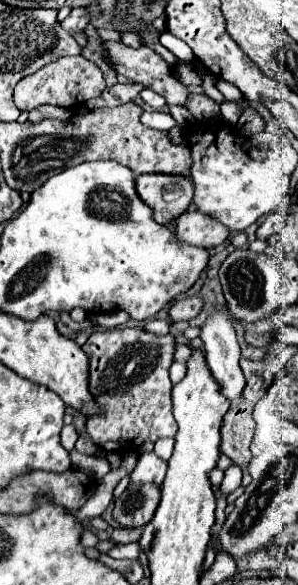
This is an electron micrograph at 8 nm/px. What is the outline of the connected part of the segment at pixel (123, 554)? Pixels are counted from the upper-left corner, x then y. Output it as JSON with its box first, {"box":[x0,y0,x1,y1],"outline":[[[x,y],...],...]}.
{"box":[108,543,140,559],"outline":[[[128,543],[128,545],[118,545],[114,547],[108,555],[116,559],[138,559],[140,557],[140,543]]]}

